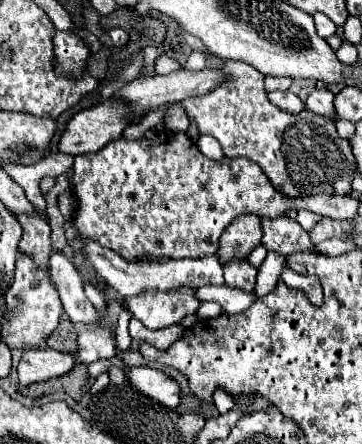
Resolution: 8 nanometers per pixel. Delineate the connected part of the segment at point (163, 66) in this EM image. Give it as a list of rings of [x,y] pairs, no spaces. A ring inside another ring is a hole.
[[[163,53],[163,55],[159,55],[159,59],[157,59],[157,63],[155,63],[155,70],[157,74],[167,74],[179,69],[180,67],[180,64],[175,61],[175,59],[167,57],[165,53]]]

